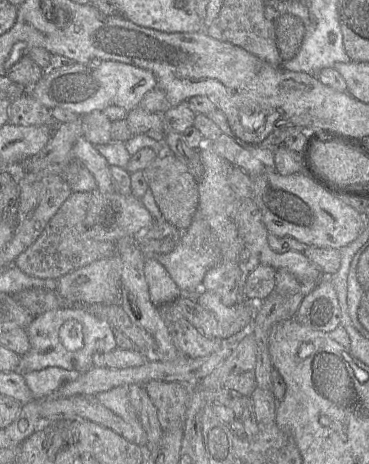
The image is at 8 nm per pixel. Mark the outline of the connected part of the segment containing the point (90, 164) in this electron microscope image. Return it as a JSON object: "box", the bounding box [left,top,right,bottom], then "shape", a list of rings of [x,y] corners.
{"box":[72,136,115,193],"shape":[[[84,136],[79,137],[74,143],[72,157],[73,160],[85,166],[92,173],[99,193],[115,192],[110,175],[110,165],[95,145]]]}

